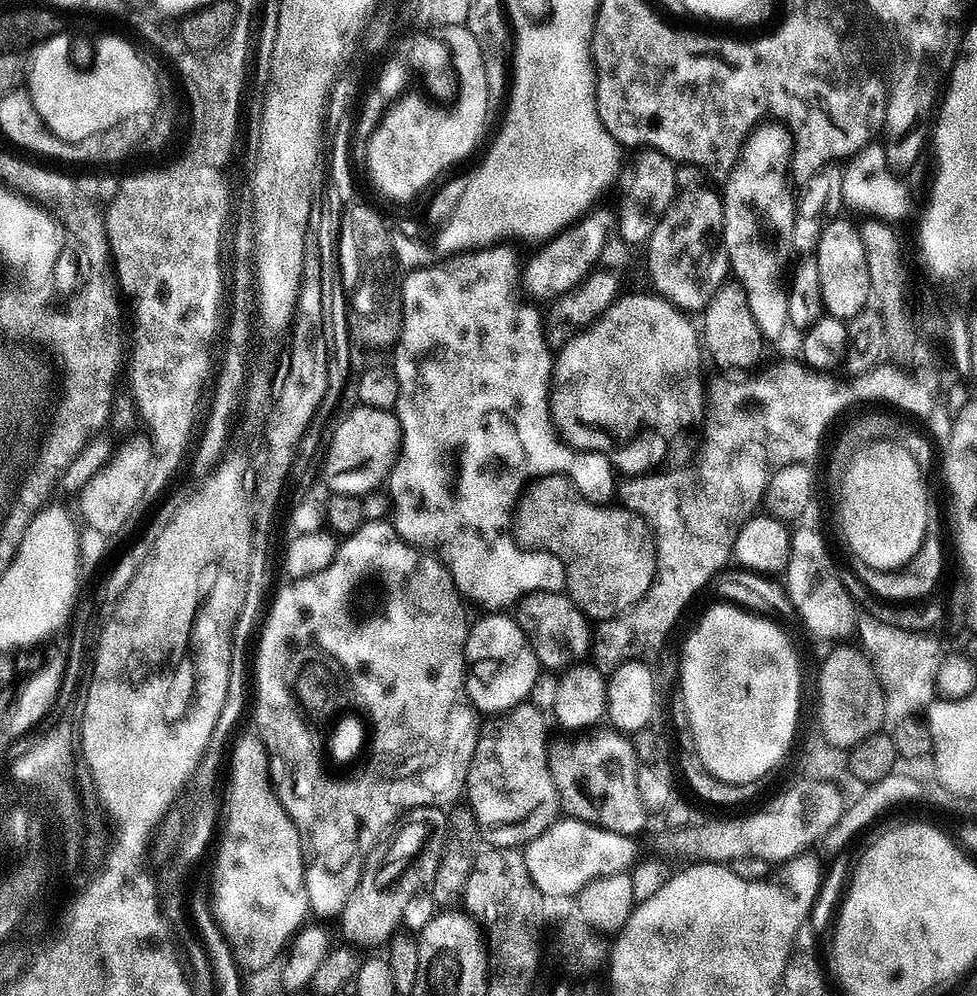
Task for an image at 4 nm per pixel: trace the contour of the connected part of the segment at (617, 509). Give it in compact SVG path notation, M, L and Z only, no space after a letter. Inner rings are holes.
M541 476L528 485L516 505L512 534L521 548L549 552L562 562L566 595L592 622L624 615L643 598L656 576L656 539L641 516L623 506L590 503L572 487L572 481L566 476Z

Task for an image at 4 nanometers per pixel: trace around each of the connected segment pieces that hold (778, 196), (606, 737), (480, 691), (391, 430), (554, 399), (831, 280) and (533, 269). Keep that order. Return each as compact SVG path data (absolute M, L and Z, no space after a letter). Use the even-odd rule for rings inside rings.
M761 122L756 125L732 173L727 176L722 188L724 202L724 245L728 254L728 265L735 283L746 290L746 302L750 302L750 314L758 322L758 330L765 341L780 340L784 331L789 331L788 290L786 273L790 268L788 255L793 255L792 231L794 230L796 196L788 189L792 167L792 137L779 123Z
M592 730L581 735L573 748L553 743L548 750L550 774L558 790L560 807L575 820L590 822L599 828L614 830L623 836L641 835L650 813L638 798L636 770L638 761L633 741L615 730Z
M493 612L481 615L481 617L481 620L471 621L464 647L466 665L464 689L468 692L468 703L480 714L509 712L514 706L528 700L530 690L534 690L534 682L540 677L542 669L532 649L533 641L528 639L528 635L520 628L517 620L504 612Z
M356 406L353 412L339 417L340 425L332 432L328 453L322 456L322 480L328 483L328 492L338 496L358 496L377 491L387 481L388 475L400 455L400 423L395 411Z
M636 292L633 296L621 295L592 324L589 324L587 328L581 328L580 331L571 335L564 344L559 345L552 361L552 390L548 398L548 405L552 411L552 425L560 433L561 440L567 442L577 452L601 452L611 462L617 473L623 474L625 477L642 476L659 469L663 465L660 463L668 456L668 447L671 446L672 439L679 432L686 431L695 420L697 423L706 411L704 407L706 356L702 351L701 333L698 331L697 325L696 328L692 325L693 317L683 308L676 307L659 294L651 295L646 296L642 292Z
M833 218L825 225L818 238L814 258L818 262L818 278L822 281L822 302L825 313L834 319L850 321L861 312L863 308L869 307L872 287L870 286L870 270L866 266L866 246L862 246L862 234L859 227L851 224L843 218Z
M593 207L591 212L585 213L573 225L543 243L529 262L527 259L522 268L521 287L527 295L531 295L531 299L553 301L568 293L595 269L606 246L610 229L613 231L616 226L616 214L608 208L600 207Z

